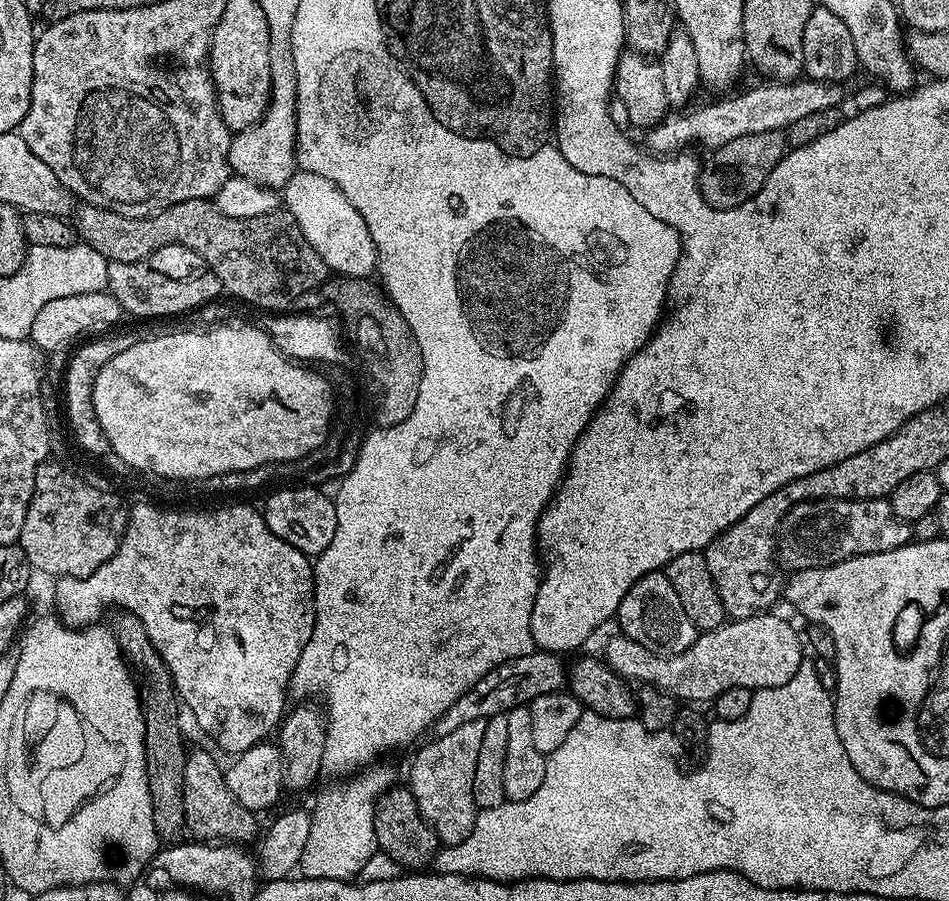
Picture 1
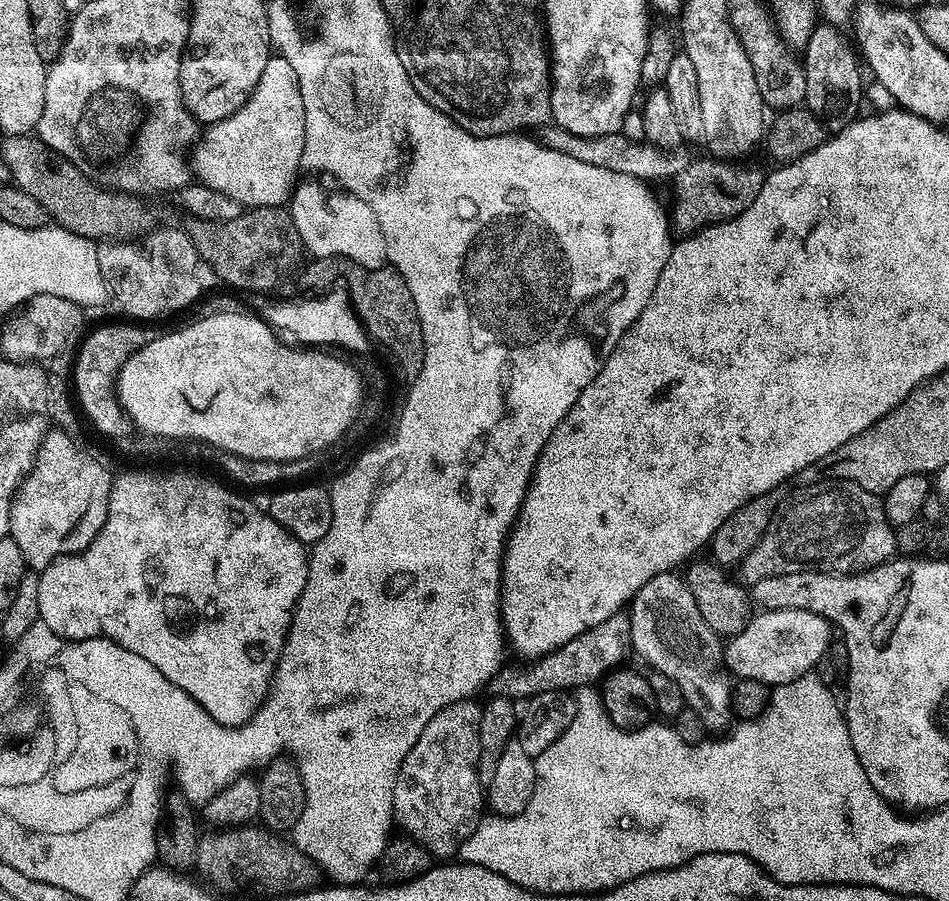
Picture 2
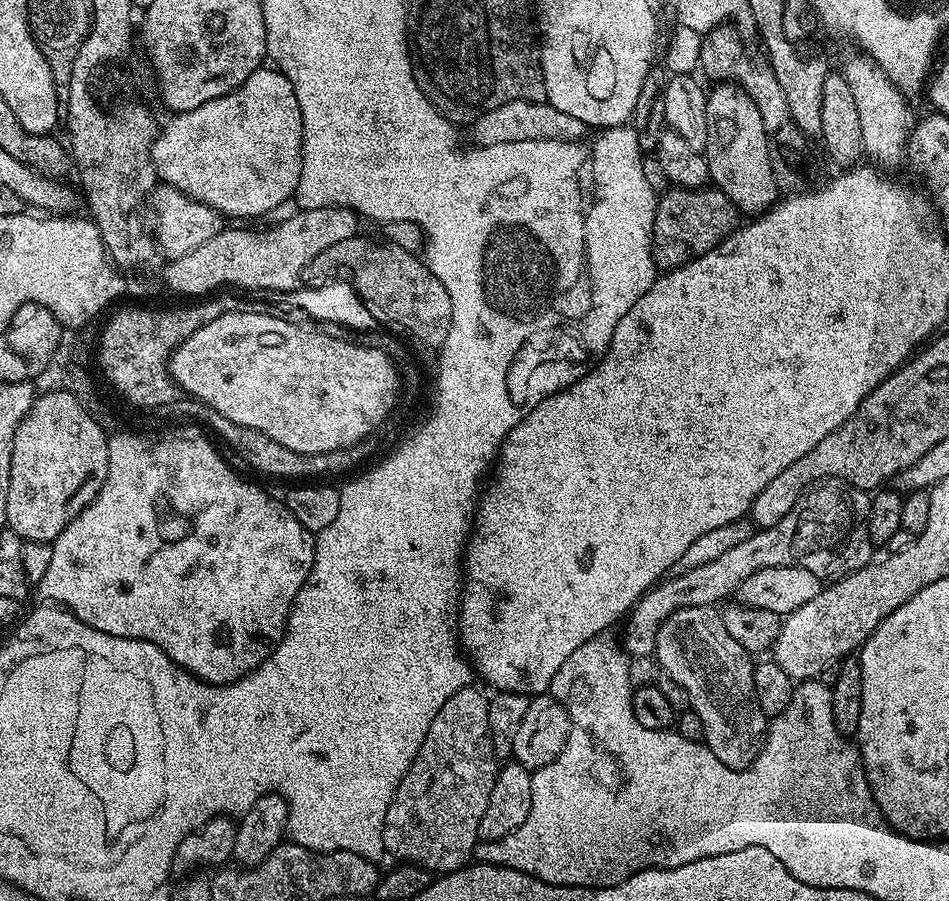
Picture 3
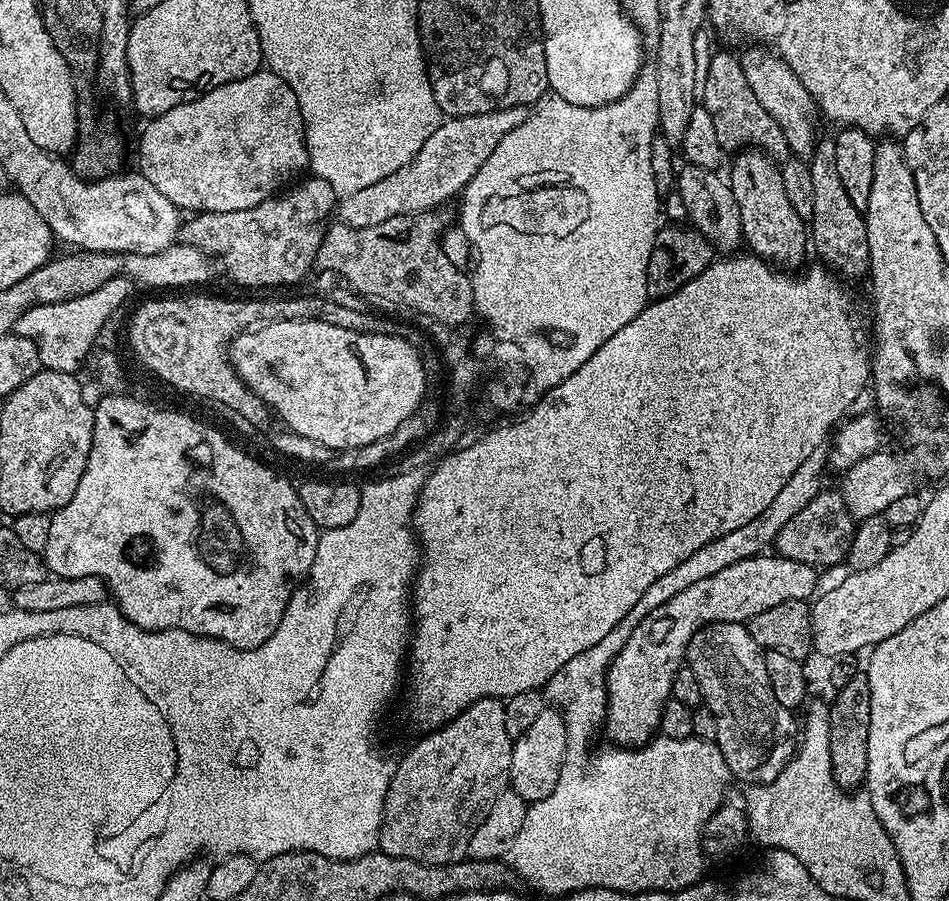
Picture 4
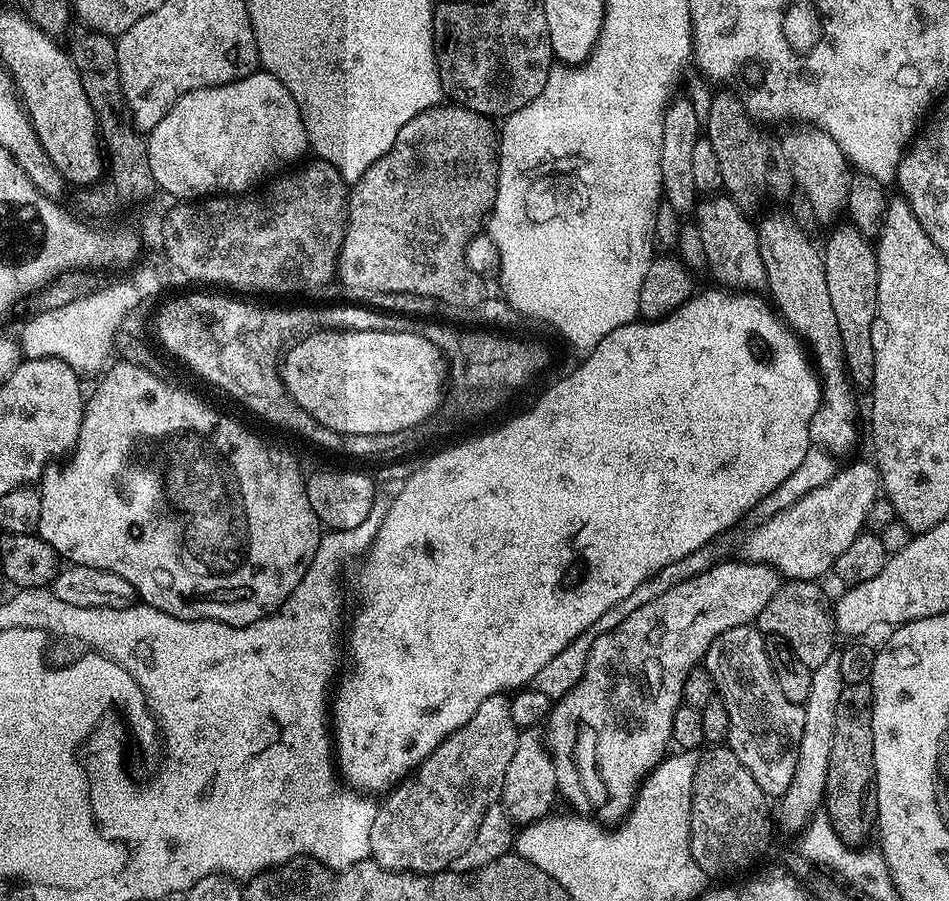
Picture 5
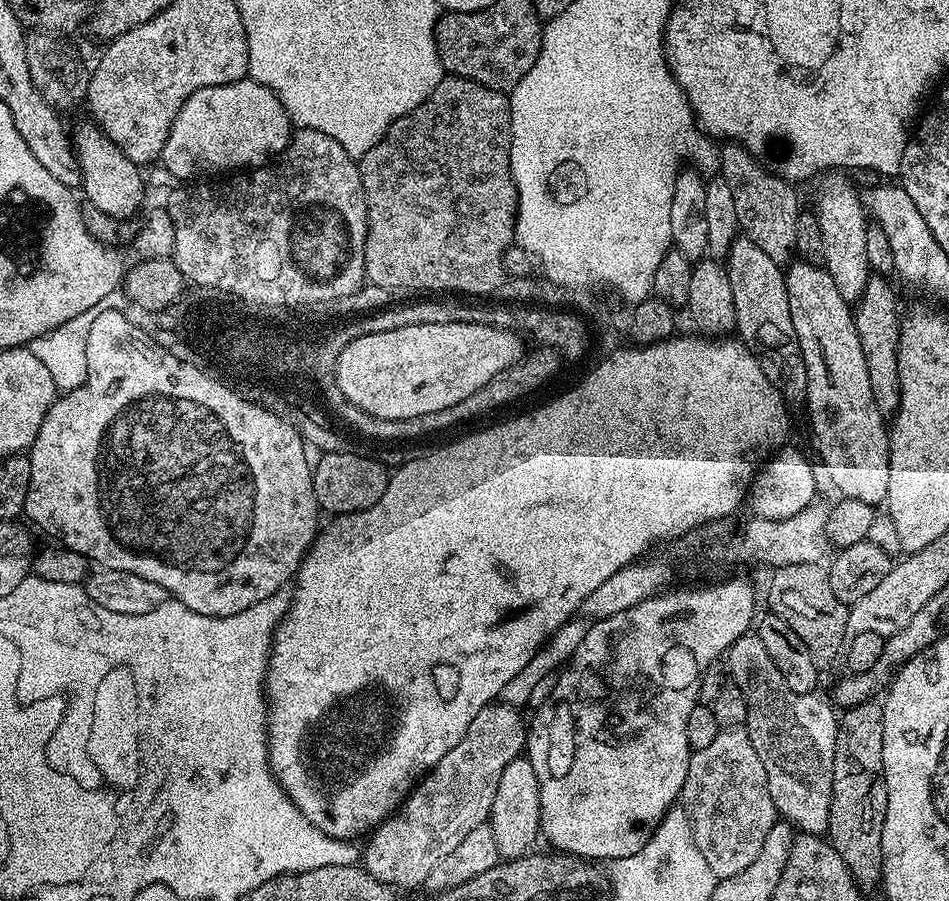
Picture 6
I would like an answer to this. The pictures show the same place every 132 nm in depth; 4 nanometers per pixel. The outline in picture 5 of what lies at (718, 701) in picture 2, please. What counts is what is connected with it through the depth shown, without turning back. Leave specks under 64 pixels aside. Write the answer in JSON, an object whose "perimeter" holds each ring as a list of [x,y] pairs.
{"perimeter":[[[752,624],[734,626],[734,630],[714,638],[702,664],[710,670],[718,698],[726,706],[726,714],[730,714],[726,746],[738,756],[767,797],[783,796],[798,766],[804,709],[782,694],[768,657],[765,633]]]}

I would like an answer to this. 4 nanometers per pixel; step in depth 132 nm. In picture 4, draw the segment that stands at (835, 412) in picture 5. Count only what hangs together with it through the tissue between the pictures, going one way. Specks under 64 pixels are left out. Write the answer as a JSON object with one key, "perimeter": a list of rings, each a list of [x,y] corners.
{"perimeter":[[[740,150],[735,156],[730,183],[742,214],[744,244],[752,247],[749,248],[751,255],[769,261],[781,270],[799,269],[805,263],[804,255],[810,252],[810,228],[798,218],[794,206],[786,199],[780,164],[759,150]]]}

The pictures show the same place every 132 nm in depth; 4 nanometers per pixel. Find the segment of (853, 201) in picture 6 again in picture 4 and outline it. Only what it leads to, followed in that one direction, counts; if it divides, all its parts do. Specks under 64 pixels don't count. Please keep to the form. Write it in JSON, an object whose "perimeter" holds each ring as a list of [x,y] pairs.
{"perimeter":[[[760,51],[764,52],[748,52],[745,56],[741,55],[739,57],[740,65],[744,67],[744,73],[746,74],[746,82],[750,82],[750,90],[754,90],[754,95],[758,97],[758,102],[762,102],[763,108],[770,113],[770,118],[774,118],[774,122],[778,122],[778,126],[782,126],[789,153],[796,158],[811,157],[818,139],[818,133],[816,133],[818,109],[814,98],[810,94],[810,90],[806,90],[806,86],[802,86],[802,82],[798,82],[798,74],[794,74],[794,70],[784,59],[771,51]]]}

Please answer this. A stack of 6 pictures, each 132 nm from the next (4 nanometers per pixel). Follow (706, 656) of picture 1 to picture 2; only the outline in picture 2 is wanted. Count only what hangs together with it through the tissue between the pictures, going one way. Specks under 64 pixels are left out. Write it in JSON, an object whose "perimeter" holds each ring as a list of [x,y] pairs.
{"perimeter":[[[779,608],[773,612],[764,610],[753,615],[741,632],[727,641],[724,658],[733,677],[757,680],[769,686],[785,684],[799,676],[807,676],[829,653],[834,640],[833,625],[819,612]]]}

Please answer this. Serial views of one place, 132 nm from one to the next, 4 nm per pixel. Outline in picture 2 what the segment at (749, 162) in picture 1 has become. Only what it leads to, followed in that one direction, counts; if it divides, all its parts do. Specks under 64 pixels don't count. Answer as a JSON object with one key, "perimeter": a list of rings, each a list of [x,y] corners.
{"perimeter":[[[716,158],[708,160],[696,160],[693,164],[685,163],[681,167],[680,173],[671,181],[672,187],[672,212],[670,208],[670,224],[677,233],[691,234],[701,232],[703,228],[708,228],[711,224],[721,224],[727,220],[734,219],[754,198],[758,198],[758,190],[762,186],[765,173],[759,172],[756,168],[735,168],[735,163],[721,162]]]}

